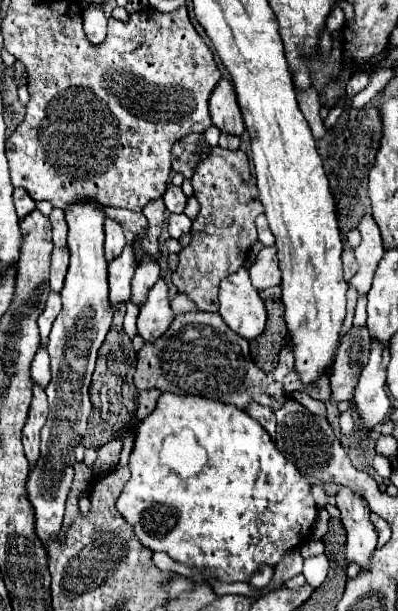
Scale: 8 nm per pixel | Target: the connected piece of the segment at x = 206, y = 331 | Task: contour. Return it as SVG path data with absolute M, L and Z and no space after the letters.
M191 311L177 315L161 339L143 345L137 355L135 387L139 391L157 387L177 395L199 395L213 401L231 403L243 411L255 401L277 411L277 407L283 407L283 403L291 399L291 395L283 391L283 379L293 369L295 357L291 343L281 349L281 361L277 369L273 373L265 373L253 365L249 341L229 331L219 313Z

